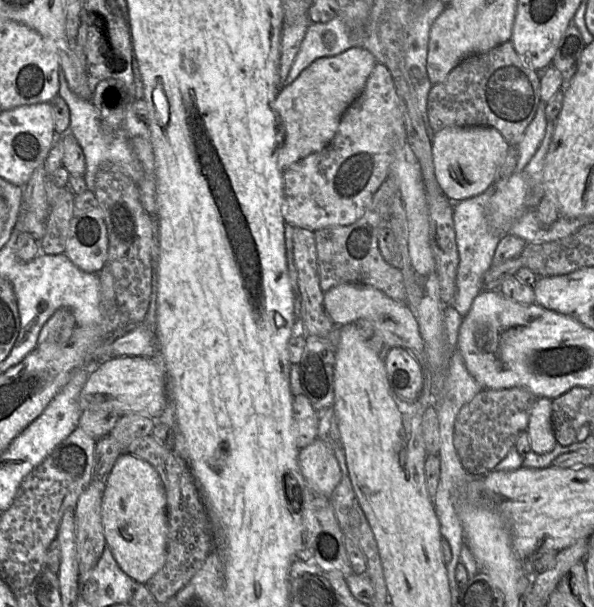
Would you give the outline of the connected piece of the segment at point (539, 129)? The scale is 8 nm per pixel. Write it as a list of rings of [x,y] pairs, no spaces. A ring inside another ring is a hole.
[[[540,101],[534,118],[529,123],[524,136],[518,144],[518,157],[515,171],[523,171],[537,151],[548,124],[545,109],[547,102]]]

